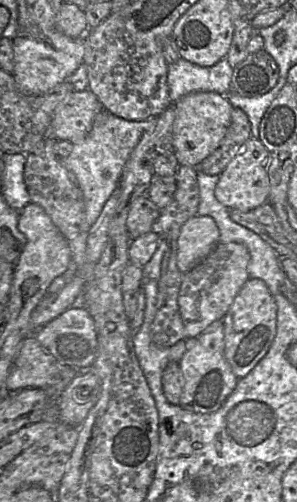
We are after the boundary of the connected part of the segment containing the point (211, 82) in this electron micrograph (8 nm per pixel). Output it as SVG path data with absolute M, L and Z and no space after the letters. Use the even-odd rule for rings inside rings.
M226 57L215 65L202 67L179 59L168 65L167 83L172 103L194 92L215 92L224 96L230 93L233 67Z

